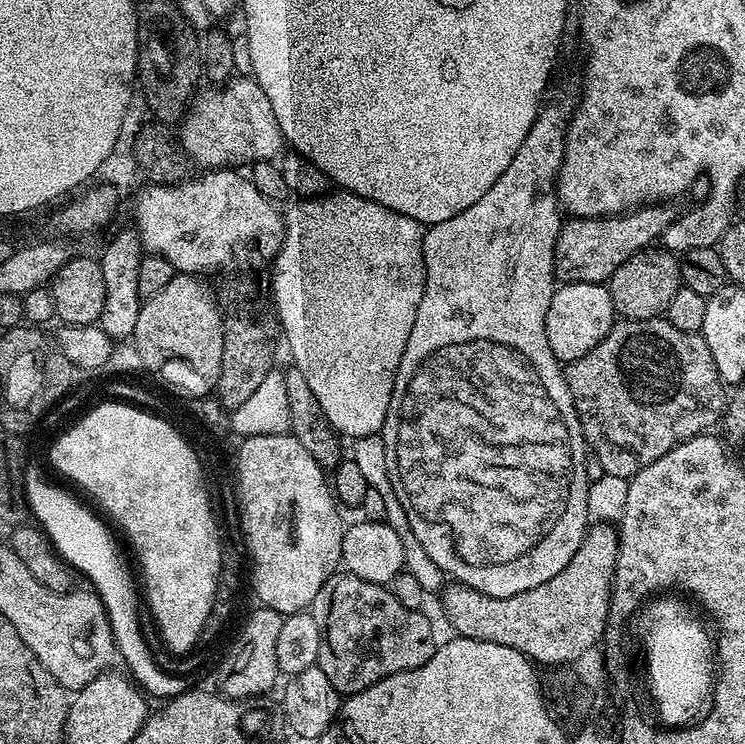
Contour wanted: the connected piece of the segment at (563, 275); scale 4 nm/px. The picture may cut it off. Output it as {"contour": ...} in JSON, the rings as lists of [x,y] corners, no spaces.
{"contour":[[[664,202],[645,204],[615,216],[595,216],[594,218],[568,218],[560,225],[560,237],[556,243],[556,278],[565,284],[574,282],[594,282],[603,284],[634,254],[651,248],[663,237],[666,229],[678,215]]]}

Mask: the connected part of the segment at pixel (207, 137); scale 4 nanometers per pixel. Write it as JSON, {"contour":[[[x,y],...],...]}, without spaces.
{"contour":[[[237,75],[223,86],[208,86],[195,93],[194,99],[187,105],[187,115],[183,117],[178,143],[184,149],[193,165],[201,164],[204,170],[244,166],[259,160],[275,161],[285,151],[286,141],[278,126],[278,118],[274,118],[274,109],[270,107],[270,98],[266,98],[266,90],[258,86],[251,75]]]}

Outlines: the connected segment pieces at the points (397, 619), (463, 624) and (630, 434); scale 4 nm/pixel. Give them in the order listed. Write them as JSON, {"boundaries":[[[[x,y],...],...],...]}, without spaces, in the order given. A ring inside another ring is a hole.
{"boundaries":[[[[337,570],[324,583],[310,611],[314,622],[318,622],[318,634],[322,634],[322,646],[318,650],[316,663],[322,674],[330,678],[334,690],[345,697],[374,686],[374,682],[382,682],[382,678],[390,678],[390,674],[422,667],[438,647],[436,632],[421,609],[402,606],[402,602],[398,602],[398,598],[394,598],[392,591],[385,585],[364,581],[347,570]]],[[[593,523],[562,574],[554,574],[550,582],[510,598],[490,598],[465,584],[449,583],[449,588],[447,585],[442,592],[444,616],[452,623],[457,637],[510,646],[537,665],[568,664],[586,655],[603,638],[604,627],[610,624],[619,540],[611,523]]],[[[666,318],[625,320],[612,325],[610,334],[582,358],[564,368],[564,377],[574,398],[574,410],[584,431],[584,443],[600,463],[599,471],[629,479],[650,462],[662,458],[676,444],[703,436],[721,423],[726,403],[726,385],[714,366],[710,346],[699,332],[678,330]]]]}

